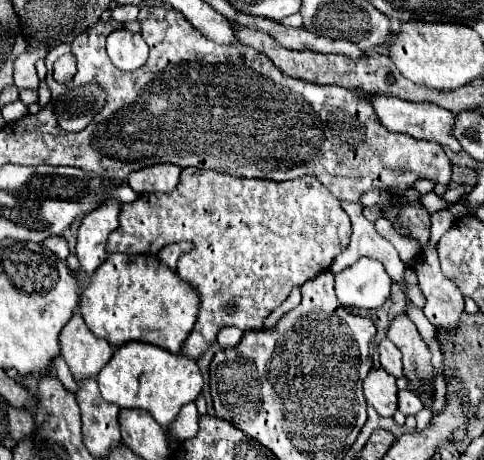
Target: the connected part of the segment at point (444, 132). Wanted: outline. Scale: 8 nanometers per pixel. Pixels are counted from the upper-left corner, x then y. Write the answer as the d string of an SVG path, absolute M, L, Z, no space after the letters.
M351 88L351 92L357 98L369 100L369 104L373 104L373 112L377 112L381 124L393 132L401 132L401 134L409 134L413 138L423 138L423 140L433 140L441 146L449 146L453 152L461 152L462 147L457 138L451 136L451 126L455 122L453 112L443 110L435 104L415 104L415 102L405 102L399 100L397 96L371 96L369 92L361 92L359 88Z

